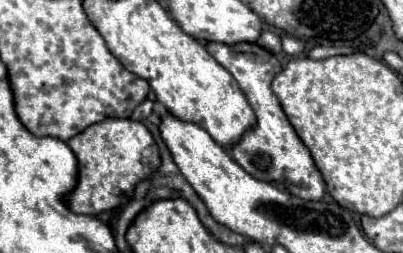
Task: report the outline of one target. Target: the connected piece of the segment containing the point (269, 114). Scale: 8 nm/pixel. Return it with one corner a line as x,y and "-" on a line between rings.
209,43
207,51
235,77
257,117
257,125
249,129
243,139
231,149
233,159
259,181
281,183
295,197
321,201
325,195
325,181
321,177
321,171
317,169
309,149
301,143
295,129
291,127
287,115
279,105
279,99
271,91
271,81
281,71
281,63
277,61
277,57
255,43
241,43
233,47
225,43

